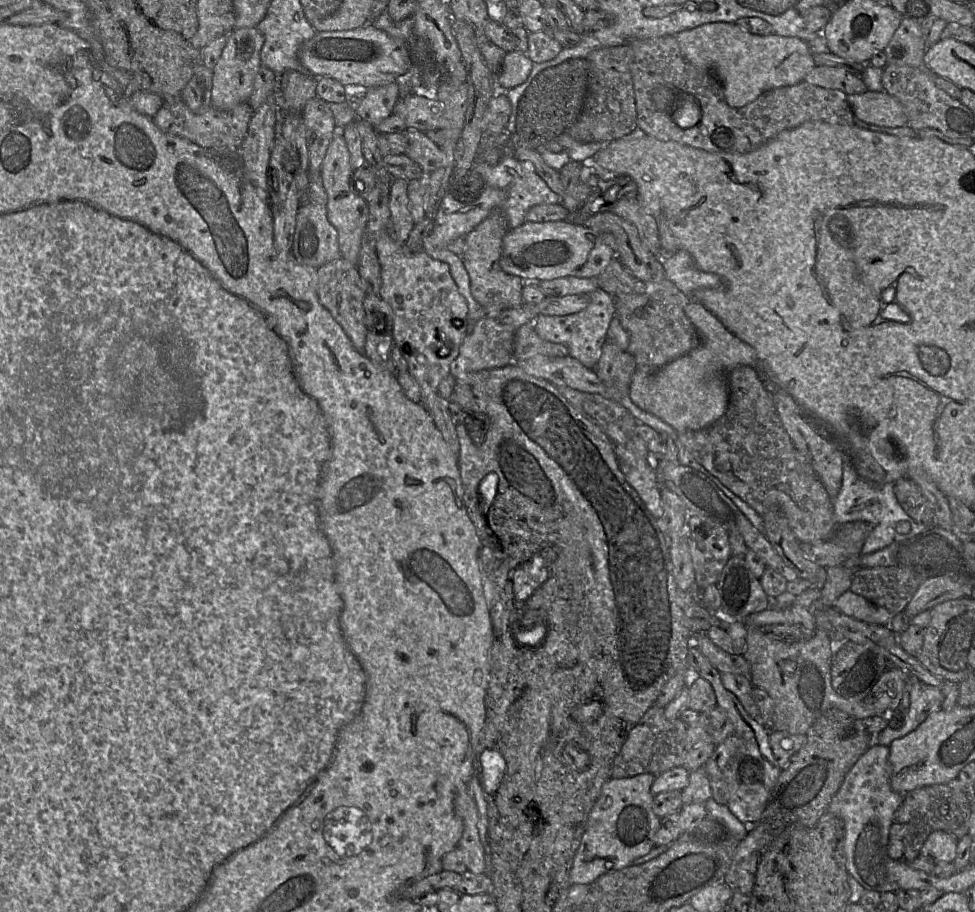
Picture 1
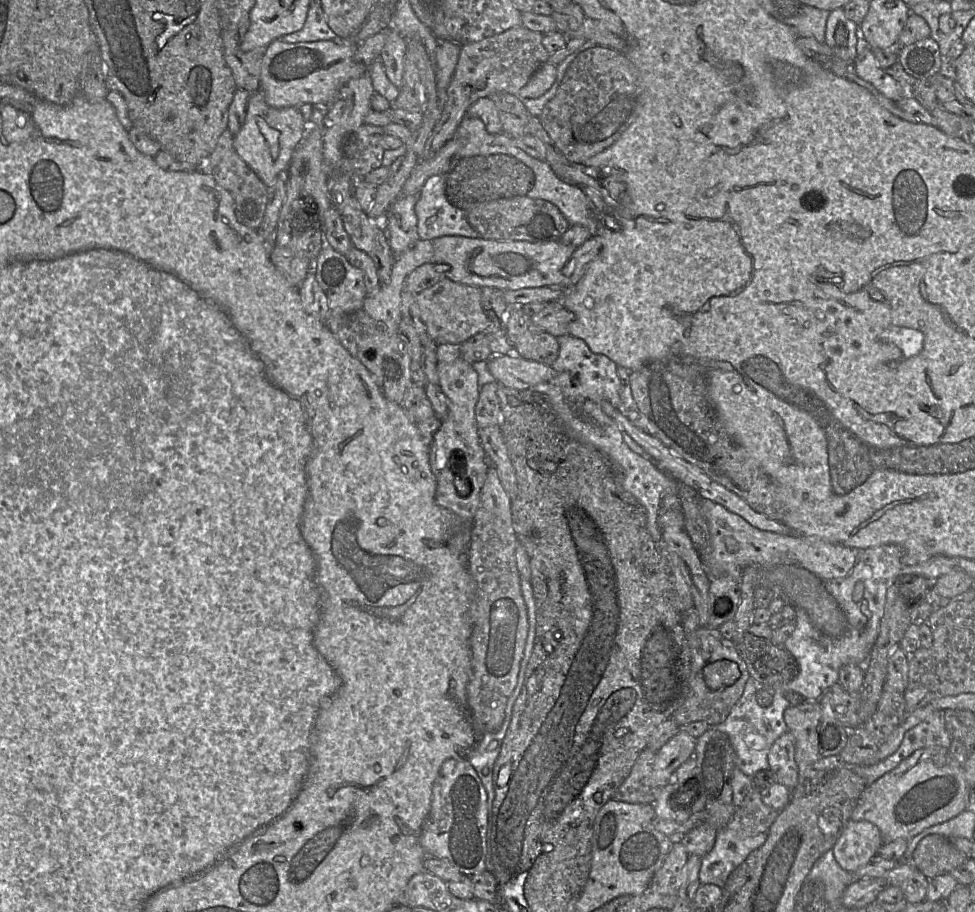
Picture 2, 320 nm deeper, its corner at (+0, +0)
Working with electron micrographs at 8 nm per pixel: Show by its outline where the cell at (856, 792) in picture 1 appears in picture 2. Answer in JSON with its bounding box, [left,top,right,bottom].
[832,820,882,873]

